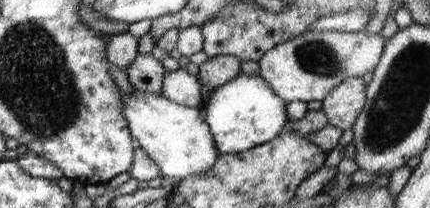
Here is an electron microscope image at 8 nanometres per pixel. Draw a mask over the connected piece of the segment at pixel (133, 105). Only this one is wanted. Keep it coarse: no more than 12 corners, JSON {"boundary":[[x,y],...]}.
{"boundary":[[122,94],[132,137],[162,176],[208,171],[219,151],[202,109]]}

